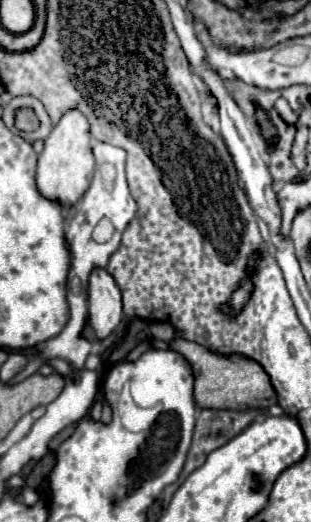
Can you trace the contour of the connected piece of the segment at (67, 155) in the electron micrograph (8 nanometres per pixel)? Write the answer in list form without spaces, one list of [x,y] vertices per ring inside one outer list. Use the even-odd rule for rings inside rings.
[[[67,112],[45,138],[45,148],[37,162],[37,188],[47,200],[57,200],[63,206],[75,206],[81,200],[85,188],[89,188],[95,166],[89,142],[89,122],[81,112]]]

